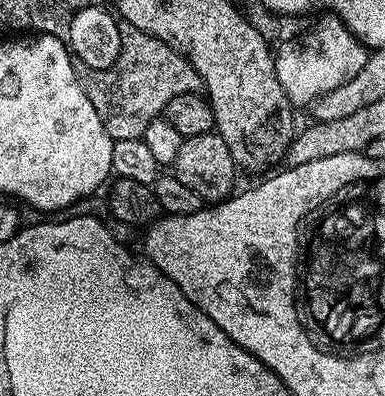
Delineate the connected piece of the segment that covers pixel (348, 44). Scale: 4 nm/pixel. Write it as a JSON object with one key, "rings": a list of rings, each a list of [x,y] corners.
{"rings":[[[319,17],[322,18],[311,29],[304,30],[299,37],[288,38],[274,53],[276,79],[280,79],[284,95],[295,107],[309,106],[320,95],[328,95],[328,91],[340,87],[340,83],[348,83],[364,67],[368,56],[366,46],[338,17]]]}

